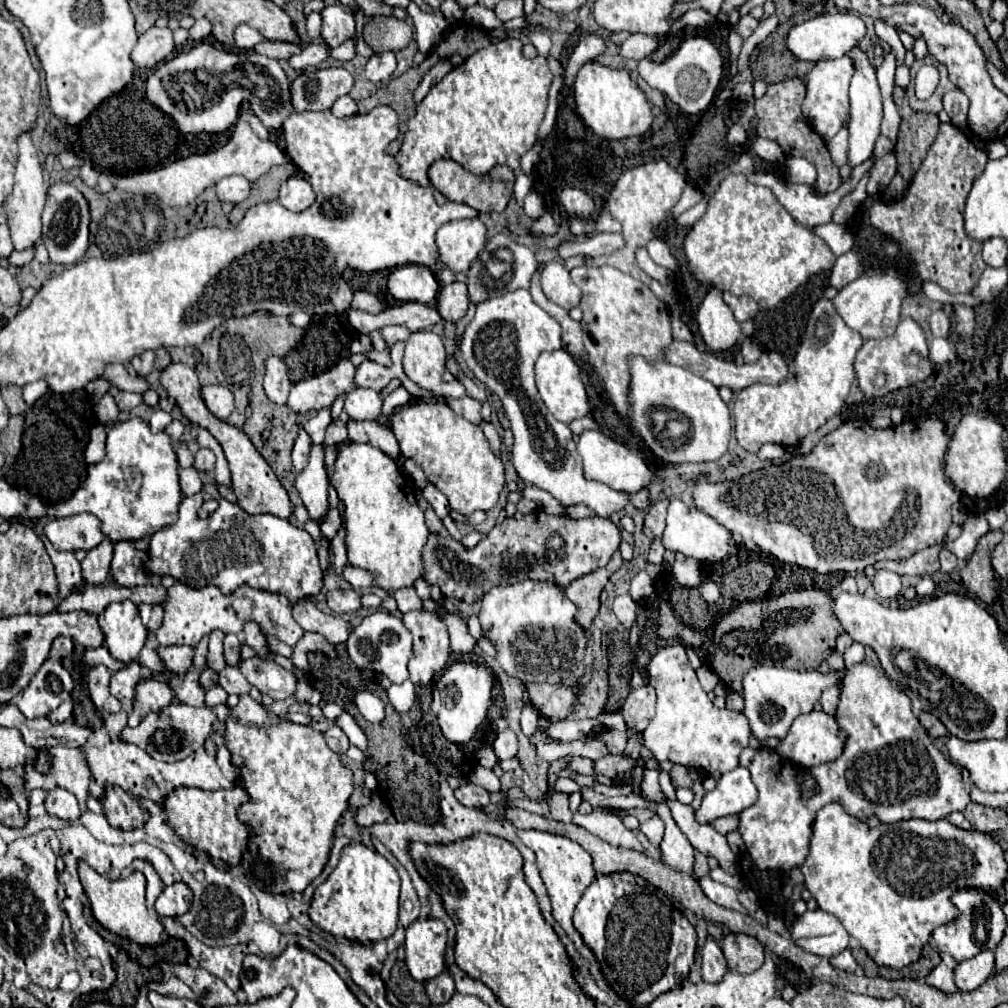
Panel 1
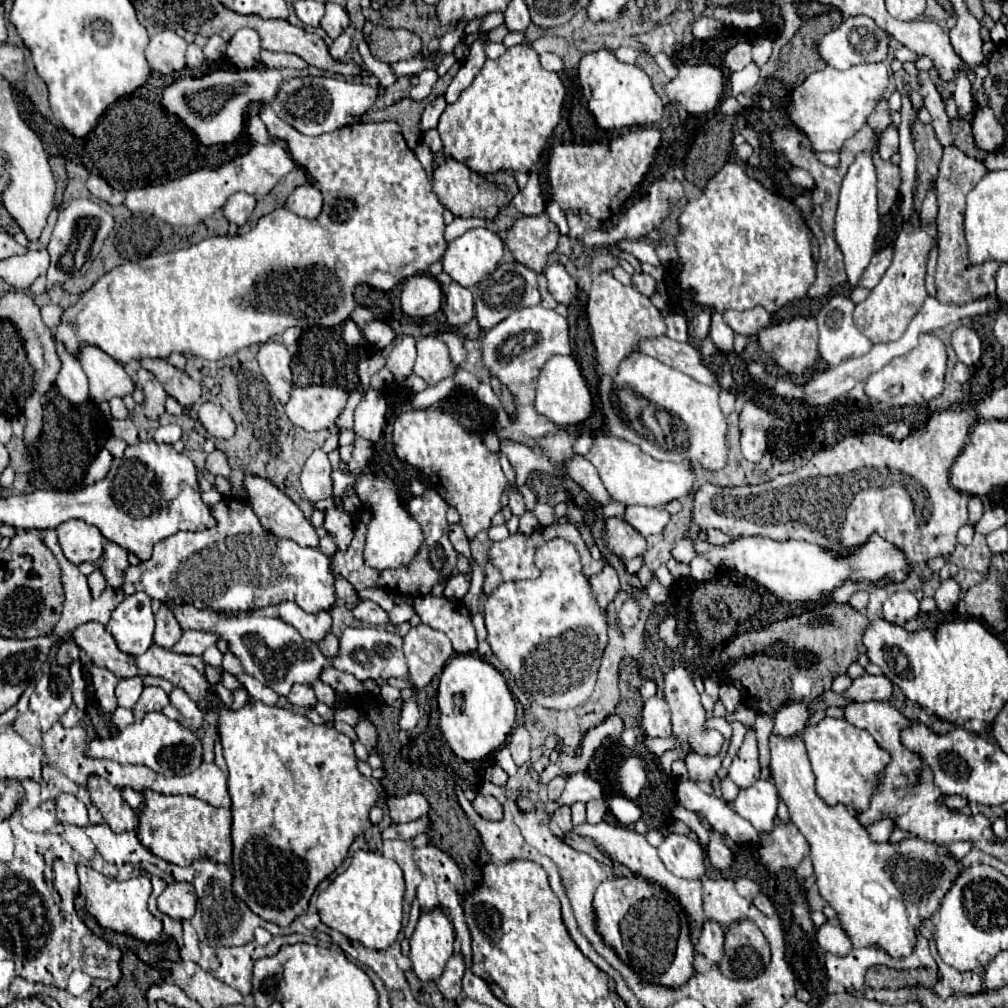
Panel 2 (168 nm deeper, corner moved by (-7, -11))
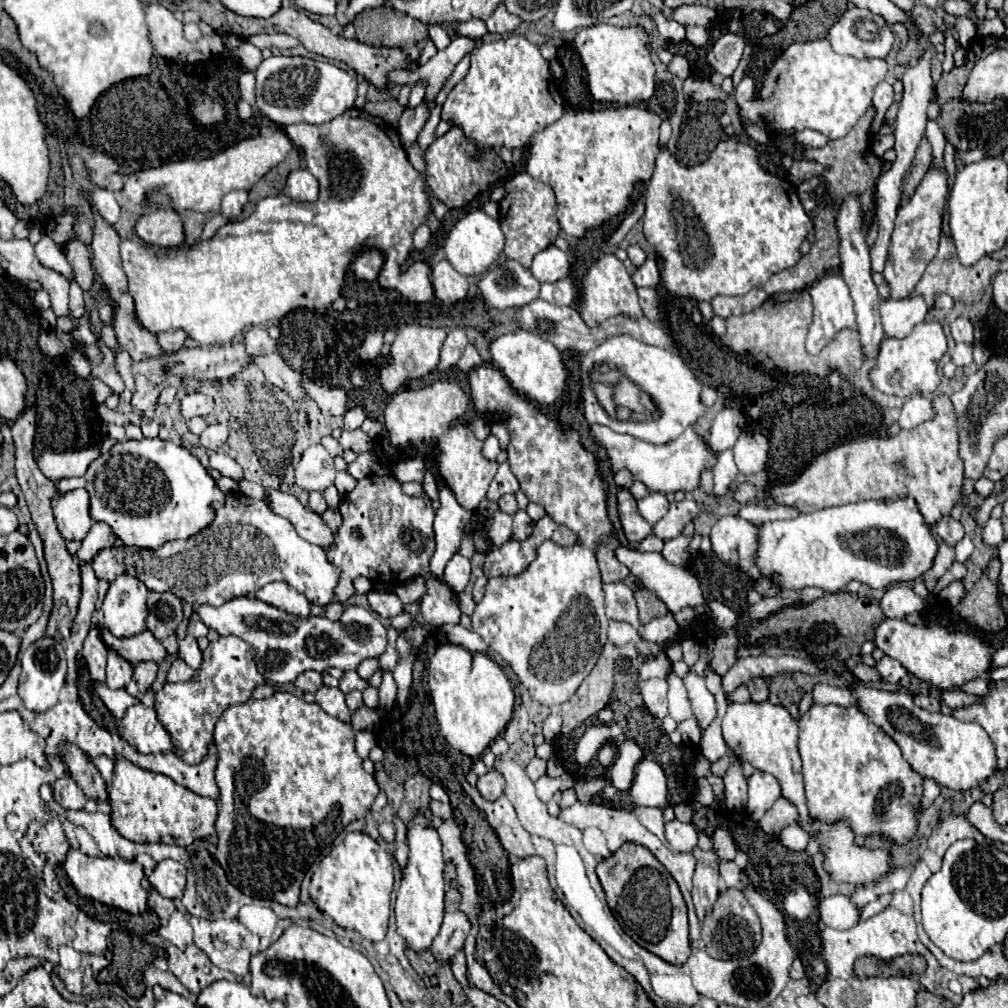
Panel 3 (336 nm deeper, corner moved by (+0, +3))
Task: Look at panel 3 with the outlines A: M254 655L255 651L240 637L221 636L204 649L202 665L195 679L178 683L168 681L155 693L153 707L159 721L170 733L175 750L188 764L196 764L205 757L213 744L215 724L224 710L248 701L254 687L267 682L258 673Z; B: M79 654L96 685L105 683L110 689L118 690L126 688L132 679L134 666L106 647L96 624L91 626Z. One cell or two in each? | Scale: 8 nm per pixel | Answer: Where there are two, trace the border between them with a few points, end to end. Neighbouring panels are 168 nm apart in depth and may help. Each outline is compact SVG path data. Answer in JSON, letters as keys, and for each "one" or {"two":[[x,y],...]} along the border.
{"A":"one","B":{"two":[[109,650],[104,669],[105,682]]}}

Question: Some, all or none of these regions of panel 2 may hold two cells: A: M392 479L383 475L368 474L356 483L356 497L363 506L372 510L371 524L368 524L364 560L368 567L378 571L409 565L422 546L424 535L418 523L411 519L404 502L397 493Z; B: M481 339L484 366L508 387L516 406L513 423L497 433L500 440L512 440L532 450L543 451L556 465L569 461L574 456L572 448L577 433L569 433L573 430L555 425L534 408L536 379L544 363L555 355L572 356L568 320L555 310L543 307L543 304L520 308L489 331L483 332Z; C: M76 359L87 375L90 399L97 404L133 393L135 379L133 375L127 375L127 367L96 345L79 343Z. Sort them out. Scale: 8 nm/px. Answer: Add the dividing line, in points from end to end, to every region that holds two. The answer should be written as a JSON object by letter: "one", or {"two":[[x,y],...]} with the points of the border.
{"A":"one","B":"one","C":"one"}

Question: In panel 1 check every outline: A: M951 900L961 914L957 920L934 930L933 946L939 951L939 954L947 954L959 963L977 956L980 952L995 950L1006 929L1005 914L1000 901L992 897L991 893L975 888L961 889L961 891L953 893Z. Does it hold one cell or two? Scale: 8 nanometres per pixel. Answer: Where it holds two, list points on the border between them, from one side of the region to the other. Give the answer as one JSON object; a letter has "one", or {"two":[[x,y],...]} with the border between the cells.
{"A":"one"}

